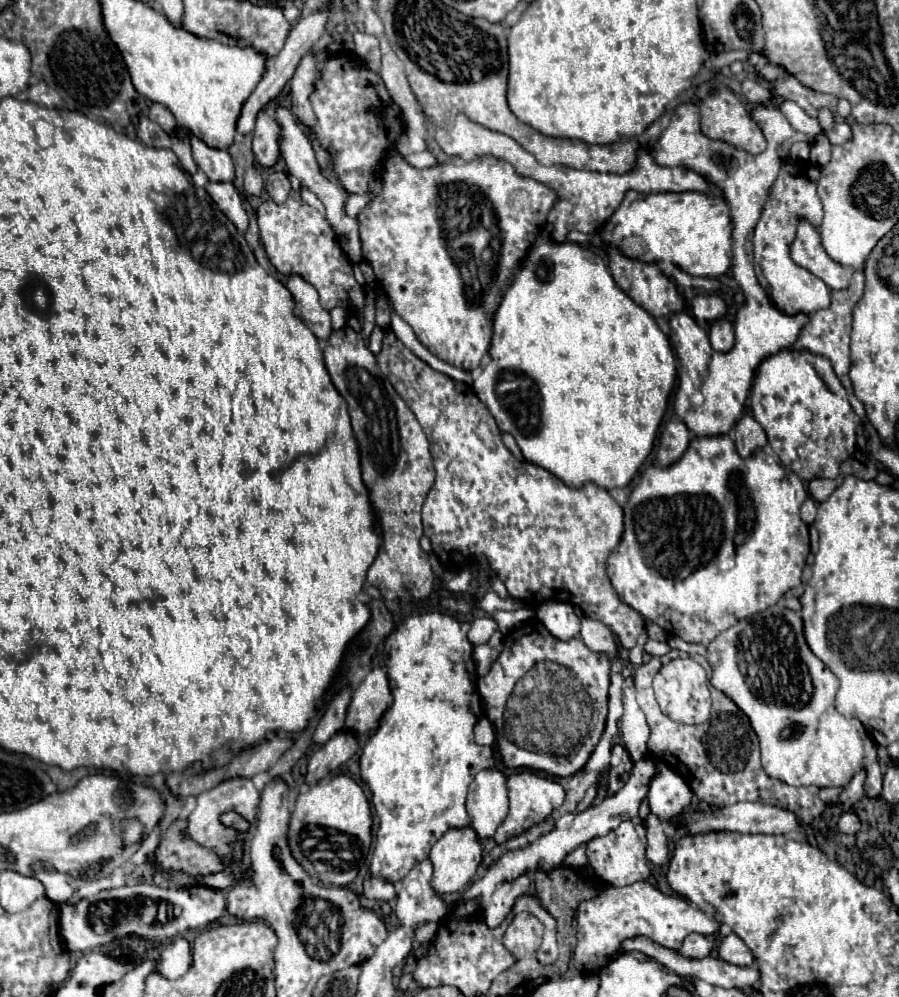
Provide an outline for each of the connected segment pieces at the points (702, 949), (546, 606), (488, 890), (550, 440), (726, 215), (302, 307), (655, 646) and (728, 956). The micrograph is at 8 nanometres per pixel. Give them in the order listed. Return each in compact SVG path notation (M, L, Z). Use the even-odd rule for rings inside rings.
M690 934L690 936L684 940L682 948L680 948L680 954L686 956L686 958L704 958L704 956L708 956L710 952L712 952L712 944L710 944L710 940L708 940L706 936L702 936L702 934Z
M549 599L542 602L536 608L536 618L546 626L546 630L558 638L558 640L572 640L578 636L581 627L581 618L576 615L574 606L570 602L562 602L556 599Z
M638 760L634 762L634 768L630 772L630 778L628 782L624 784L624 788L620 788L616 794L604 798L600 804L592 804L590 808L586 808L584 812L578 812L574 816L574 822L568 826L568 828L554 828L552 832L540 836L536 842L528 844L526 848L522 850L514 850L514 852L508 852L504 854L494 866L488 868L486 876L476 880L466 892L464 892L464 898L460 902L460 906L456 908L456 916L470 916L474 912L476 906L486 906L490 894L494 892L494 888L504 882L504 880L512 880L520 874L530 874L530 872L536 872L538 868L540 870L552 870L556 866L560 866L566 858L568 852L572 852L574 848L586 844L588 840L592 838L598 838L598 836L606 836L608 832L612 832L620 822L624 820L632 820L632 822L640 822L638 818L638 808L642 804L642 800L646 798L648 794L648 784L652 782L652 778L656 776L656 764L652 760Z
M540 242L532 248L536 252L536 272L520 266L514 282L508 286L496 314L494 314L494 330L490 344L490 364L482 370L480 378L474 380L474 390L478 398L492 412L498 428L516 438L526 462L536 464L556 478L560 478L570 488L582 488L586 482L594 482L606 490L624 488L638 472L646 458L654 448L658 428L662 425L664 412L667 409L669 395L677 380L677 359L672 354L669 338L658 328L656 320L638 304L634 304L614 282L606 262L580 244L574 242Z
M702 192L628 196L600 232L606 246L640 262L670 262L690 276L722 276L732 262L730 210L722 198Z
M288 276L286 288L292 292L296 300L296 316L314 332L318 340L326 340L332 332L330 314L318 302L318 292L312 284L308 284L302 276Z
M648 640L646 642L646 652L652 656L664 656L670 652L670 646L666 642L656 642L656 640Z
M728 934L720 946L718 946L718 956L730 964L736 966L750 966L754 962L752 952L748 950L748 946L736 936L736 934Z

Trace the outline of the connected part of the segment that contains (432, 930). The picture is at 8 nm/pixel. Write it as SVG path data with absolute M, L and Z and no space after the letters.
M428 922L424 926L418 926L416 928L416 940L420 944L428 944L428 942L432 942L436 938L436 930L438 930L436 922Z

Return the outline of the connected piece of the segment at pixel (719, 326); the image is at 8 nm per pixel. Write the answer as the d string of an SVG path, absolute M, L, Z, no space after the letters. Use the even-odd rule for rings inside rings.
M720 318L712 324L710 344L716 352L728 352L734 346L734 328L726 318Z

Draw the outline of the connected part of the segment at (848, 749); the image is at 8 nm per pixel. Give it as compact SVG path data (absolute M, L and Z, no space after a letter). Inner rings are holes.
M774 606L774 608L768 608L764 612L758 612L756 616L748 618L748 620L740 620L738 624L734 624L732 628L724 630L716 640L712 640L706 648L706 656L708 656L708 662L712 666L712 686L720 692L724 692L750 720L754 732L758 734L758 740L760 740L760 750L762 750L762 768L768 776L772 778L778 778L790 786L818 786L818 788L826 788L826 786L846 786L852 776L856 772L862 770L862 762L864 762L864 742L862 742L862 730L864 726L860 724L860 720L856 718L844 718L836 712L834 708L834 694L838 690L838 678L822 664L820 658L816 658L812 654L812 650L808 648L806 640L804 640L804 630L802 630L802 618L798 612L790 610L790 608L784 608L784 606Z

